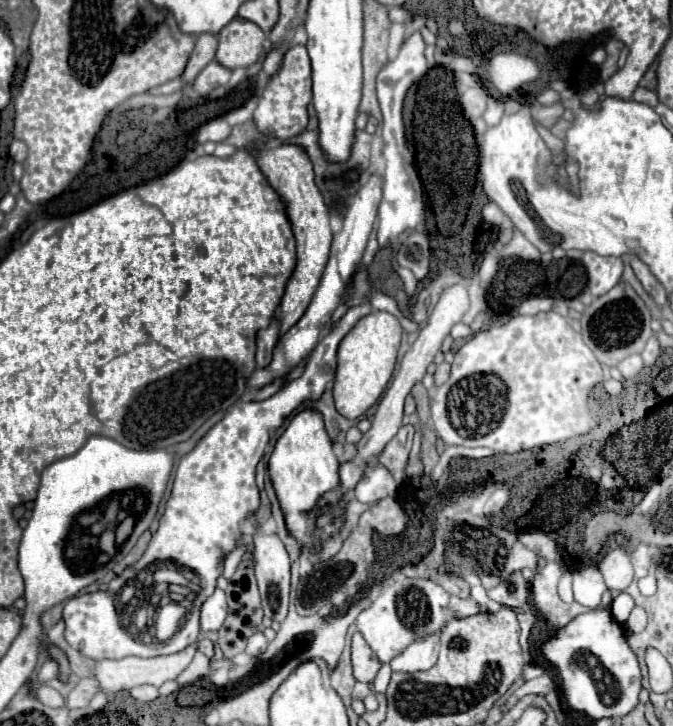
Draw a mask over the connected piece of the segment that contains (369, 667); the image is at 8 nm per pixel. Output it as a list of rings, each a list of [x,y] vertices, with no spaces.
[[[359,632],[353,634],[351,660],[353,660],[353,676],[355,676],[355,680],[371,684],[375,680],[377,670],[381,668],[381,662],[379,662],[379,658],[375,656],[375,652],[369,648],[369,644],[365,642],[365,638]]]

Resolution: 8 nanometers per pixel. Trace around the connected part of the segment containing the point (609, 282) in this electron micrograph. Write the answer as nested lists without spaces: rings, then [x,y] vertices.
[[[593,252],[583,254],[583,266],[589,276],[589,290],[593,296],[609,292],[623,274],[623,262],[615,256],[599,256]]]

